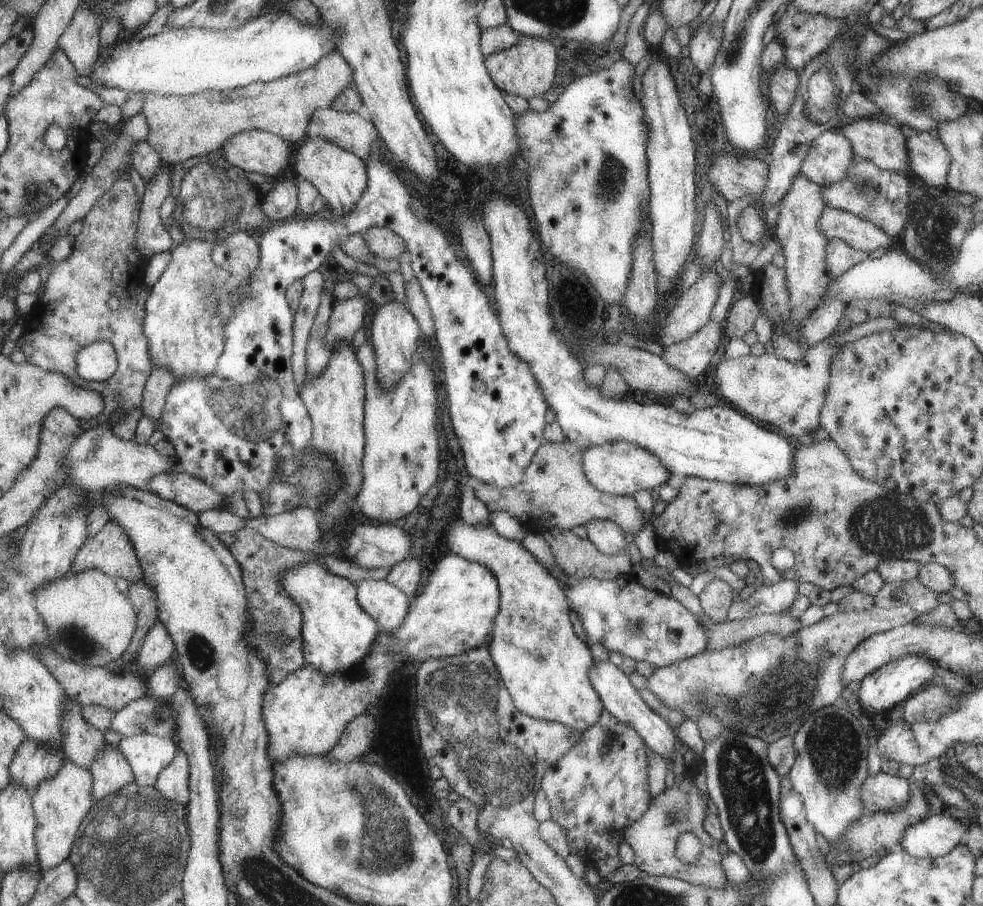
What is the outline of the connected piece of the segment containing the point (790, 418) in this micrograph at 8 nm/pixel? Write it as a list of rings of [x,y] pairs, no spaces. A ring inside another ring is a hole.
[[[828,337],[804,350],[797,361],[777,359],[774,355],[741,356],[723,359],[718,364],[714,378],[719,396],[743,410],[754,420],[771,424],[797,439],[805,433],[811,434],[820,426],[820,409],[830,382],[832,357],[840,352],[839,344],[829,342]]]

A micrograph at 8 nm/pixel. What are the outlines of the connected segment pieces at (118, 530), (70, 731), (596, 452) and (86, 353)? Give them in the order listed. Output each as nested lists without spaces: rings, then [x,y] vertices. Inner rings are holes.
[[[110,521],[96,536],[92,536],[77,554],[72,573],[100,569],[113,579],[123,578],[133,585],[142,576],[140,562],[127,534],[116,521]]]
[[[71,698],[68,701],[68,712],[64,717],[64,754],[67,756],[67,760],[79,765],[80,768],[90,770],[93,762],[108,748],[108,745],[105,734],[85,721],[83,713],[81,713],[82,708],[72,702]]]
[[[617,441],[599,446],[586,446],[584,449],[584,474],[595,489],[611,495],[632,496],[642,489],[654,493],[667,482],[670,473],[657,456],[637,444]]]
[[[109,341],[93,342],[77,352],[77,376],[82,380],[102,382],[117,370],[114,346]]]

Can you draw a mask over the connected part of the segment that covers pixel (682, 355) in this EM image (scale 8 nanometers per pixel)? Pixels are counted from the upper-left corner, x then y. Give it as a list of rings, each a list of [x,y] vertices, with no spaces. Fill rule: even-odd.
[[[707,322],[699,331],[689,336],[687,340],[681,340],[677,344],[671,344],[663,349],[661,357],[665,364],[677,368],[687,376],[687,380],[695,382],[698,374],[701,374],[711,356],[715,352],[719,340],[723,335],[723,324]]]

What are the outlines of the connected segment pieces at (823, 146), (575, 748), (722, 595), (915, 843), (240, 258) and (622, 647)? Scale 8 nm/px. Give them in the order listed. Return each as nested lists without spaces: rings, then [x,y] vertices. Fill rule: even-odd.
[[[830,129],[812,141],[800,174],[820,187],[839,183],[848,176],[854,156],[850,141]]]
[[[603,711],[600,719],[583,732],[563,758],[543,775],[541,790],[550,807],[548,820],[565,831],[569,854],[583,859],[585,867],[597,869],[601,880],[619,867],[617,844],[601,836],[603,828],[617,824],[620,839],[629,824],[639,819],[651,804],[647,780],[647,748],[633,728]]]
[[[714,579],[707,583],[696,598],[704,615],[714,622],[721,623],[726,620],[726,613],[735,596],[725,582]]]
[[[933,815],[909,826],[898,848],[911,857],[941,857],[959,844],[964,832],[967,828],[961,821],[947,815]]]
[[[245,232],[229,234],[217,242],[201,241],[184,237],[177,246],[169,248],[171,258],[151,286],[145,302],[143,321],[144,336],[148,338],[148,352],[151,353],[152,365],[166,367],[177,377],[196,375],[203,377],[215,371],[216,361],[223,352],[223,330],[232,309],[248,291],[253,272],[260,266],[260,248],[257,239]]]
[[[563,572],[561,589],[567,593],[572,612],[581,623],[585,633],[585,643],[601,644],[609,653],[617,652],[621,656],[633,661],[644,661],[654,668],[665,667],[672,663],[693,657],[704,651],[707,646],[707,629],[703,623],[691,614],[679,601],[671,596],[664,596],[655,590],[643,588],[632,575],[623,575],[616,579],[597,579],[587,577],[573,577]]]

